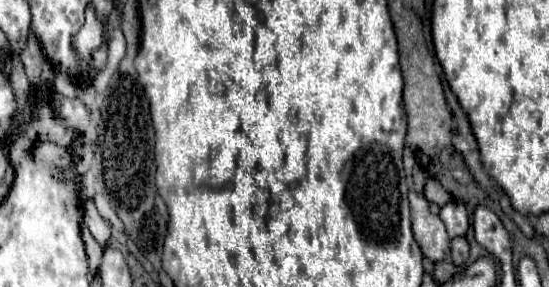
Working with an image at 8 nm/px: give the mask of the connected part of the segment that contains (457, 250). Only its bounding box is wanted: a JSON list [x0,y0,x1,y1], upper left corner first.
[451,237,469,265]

